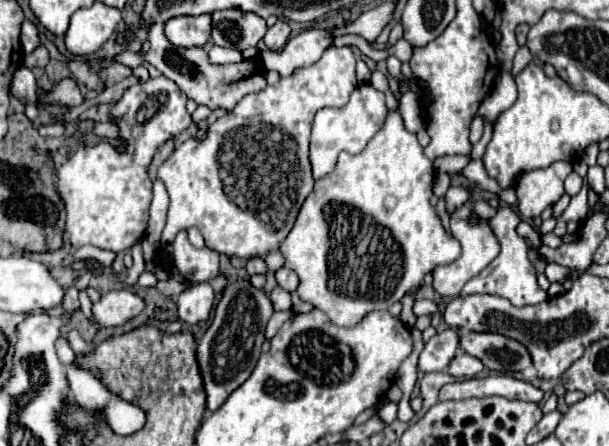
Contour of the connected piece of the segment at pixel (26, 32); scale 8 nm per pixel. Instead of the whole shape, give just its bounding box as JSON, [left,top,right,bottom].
[20,20,40,52]

